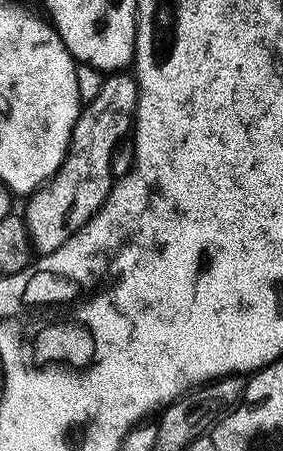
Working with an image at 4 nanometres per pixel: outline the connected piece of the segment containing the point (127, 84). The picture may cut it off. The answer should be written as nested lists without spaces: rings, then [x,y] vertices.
[[[111,71],[104,76],[101,91],[97,91],[97,99],[86,102],[80,108],[79,118],[71,129],[71,142],[67,148],[65,159],[59,170],[45,185],[39,186],[34,193],[26,198],[27,213],[25,220],[31,236],[31,244],[40,254],[52,253],[61,247],[70,237],[102,207],[105,199],[111,193],[113,178],[111,176],[111,156],[120,141],[132,132],[135,119],[135,108],[139,102],[139,84],[134,76],[127,71]]]

